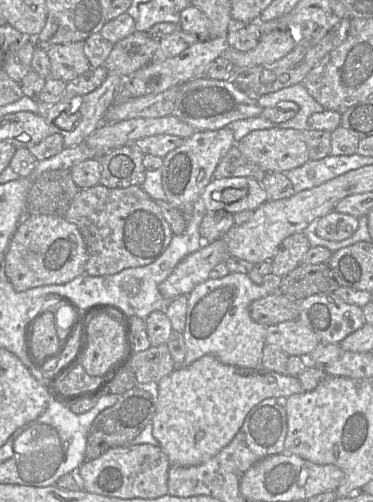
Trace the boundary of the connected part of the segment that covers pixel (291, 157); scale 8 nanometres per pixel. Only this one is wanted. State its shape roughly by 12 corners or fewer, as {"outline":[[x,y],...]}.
{"outline":[[254,130],[240,152],[266,173],[309,160],[302,131]]}

